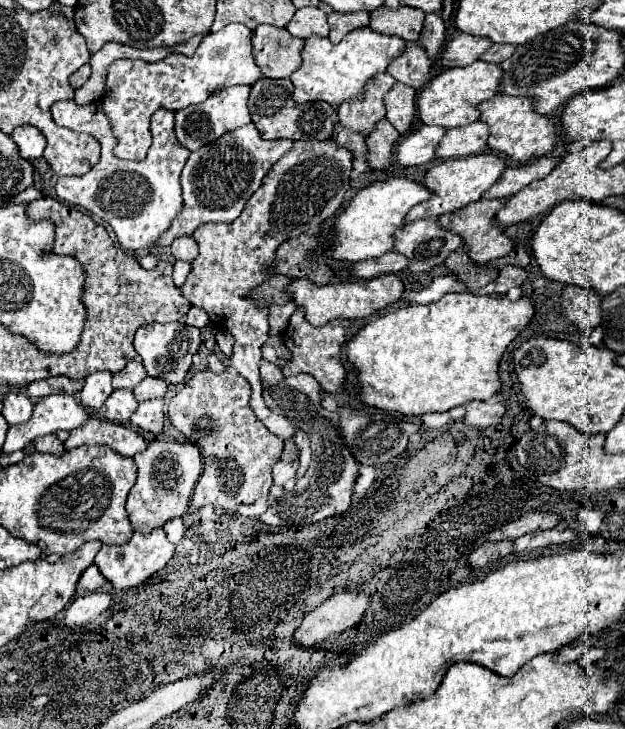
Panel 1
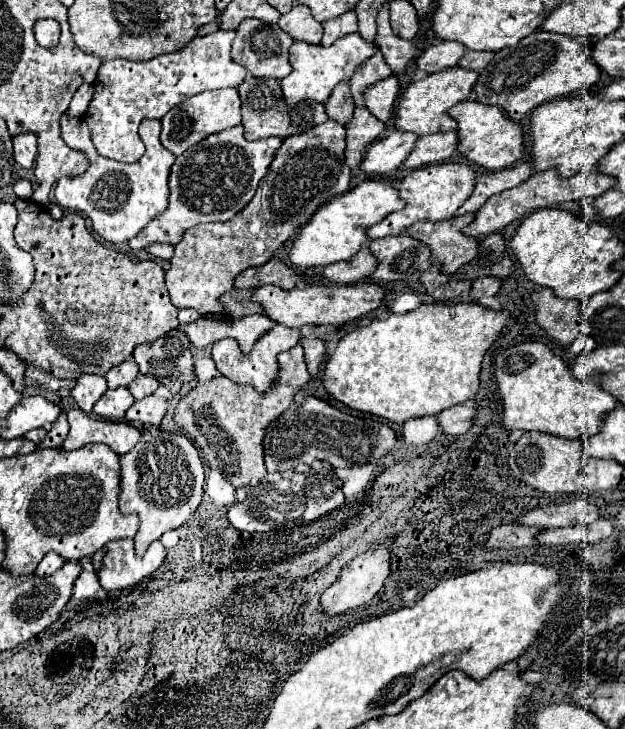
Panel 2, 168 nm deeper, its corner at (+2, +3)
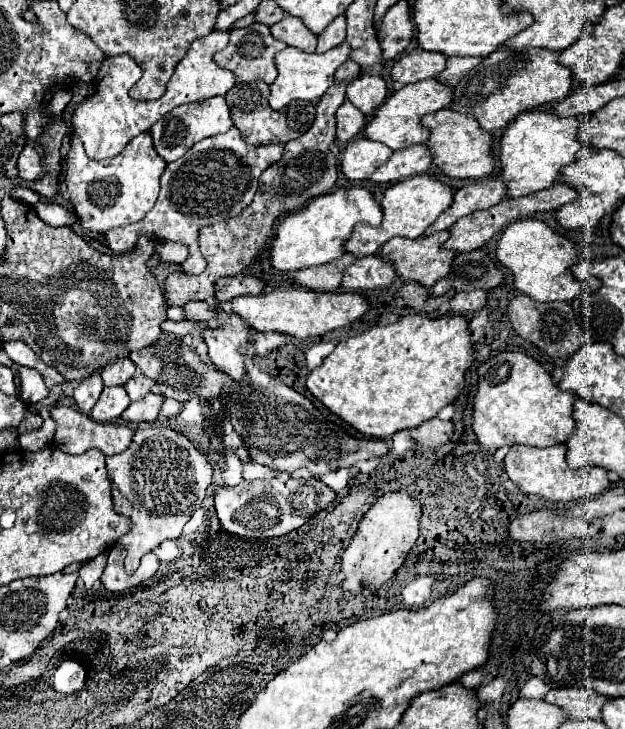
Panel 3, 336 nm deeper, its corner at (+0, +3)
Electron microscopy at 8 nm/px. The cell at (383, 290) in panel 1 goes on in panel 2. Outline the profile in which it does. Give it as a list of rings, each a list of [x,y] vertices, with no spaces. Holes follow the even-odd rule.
[[[360,281],[356,285],[308,285],[304,289],[280,289],[276,285],[262,285],[254,291],[252,301],[262,305],[262,313],[276,323],[300,329],[304,325],[344,325],[360,315],[378,309],[384,291],[376,283]]]

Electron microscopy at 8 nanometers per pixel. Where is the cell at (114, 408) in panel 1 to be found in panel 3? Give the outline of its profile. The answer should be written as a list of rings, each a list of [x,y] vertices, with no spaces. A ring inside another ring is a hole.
[[[104,387],[98,403],[92,407],[90,417],[100,423],[116,421],[130,405],[130,397],[124,387]]]

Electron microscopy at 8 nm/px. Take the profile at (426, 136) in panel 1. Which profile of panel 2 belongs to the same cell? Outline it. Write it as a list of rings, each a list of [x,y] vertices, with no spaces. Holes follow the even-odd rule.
[[[392,131],[388,137],[384,135],[376,139],[372,145],[368,145],[360,169],[364,173],[374,173],[374,175],[382,175],[392,169],[398,169],[412,151],[414,143],[416,143],[414,133]]]

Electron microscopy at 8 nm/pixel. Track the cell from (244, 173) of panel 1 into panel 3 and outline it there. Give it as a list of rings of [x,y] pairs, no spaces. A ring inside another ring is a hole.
[[[228,129],[222,135],[214,135],[196,143],[184,157],[168,163],[162,175],[162,189],[156,205],[146,213],[142,221],[136,225],[128,225],[122,229],[112,229],[104,235],[104,243],[116,251],[132,251],[138,243],[138,237],[162,239],[162,241],[178,241],[188,247],[188,259],[184,261],[184,271],[188,275],[198,275],[204,271],[206,261],[198,249],[198,229],[204,225],[212,225],[218,221],[226,221],[238,215],[244,207],[248,207],[256,195],[258,179],[264,169],[276,163],[282,157],[280,145],[246,145],[238,129]]]

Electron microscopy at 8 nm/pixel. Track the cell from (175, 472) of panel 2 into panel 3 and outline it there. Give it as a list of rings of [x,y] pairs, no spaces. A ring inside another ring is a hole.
[[[168,427],[136,431],[132,445],[124,453],[108,457],[106,467],[114,483],[112,499],[116,513],[132,519],[130,533],[118,539],[128,551],[128,571],[132,573],[146,553],[154,551],[162,541],[182,535],[184,525],[204,501],[202,491],[212,481],[212,467],[182,433]]]

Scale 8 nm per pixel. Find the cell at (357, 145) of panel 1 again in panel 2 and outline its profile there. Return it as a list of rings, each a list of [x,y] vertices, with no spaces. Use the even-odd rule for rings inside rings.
[[[348,81],[336,85],[336,89],[332,91],[332,95],[328,97],[328,103],[324,103],[326,113],[330,119],[346,125],[352,119],[352,111],[354,111],[354,99],[348,87]]]

